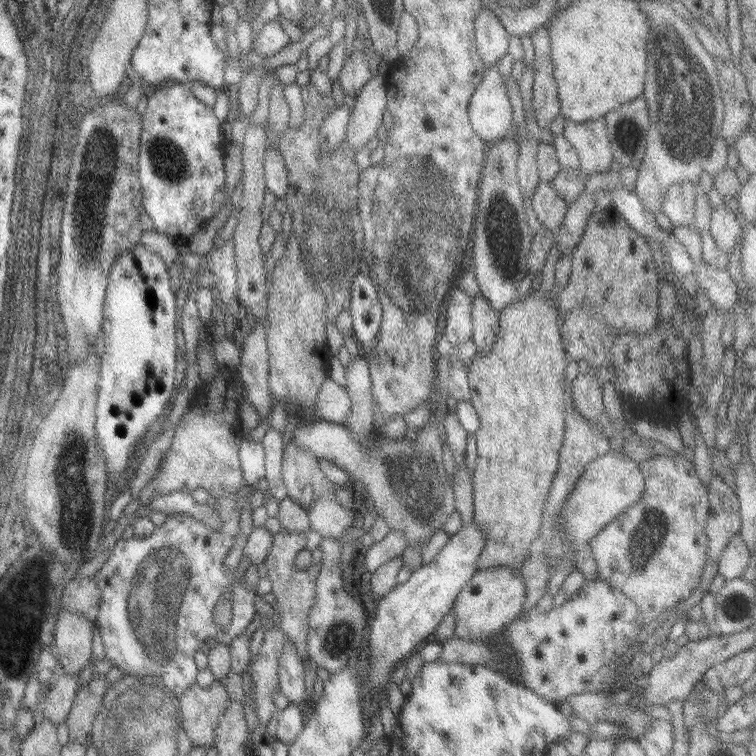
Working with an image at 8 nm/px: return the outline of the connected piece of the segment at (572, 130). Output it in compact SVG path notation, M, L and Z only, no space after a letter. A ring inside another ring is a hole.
M597 117L593 120L583 121L580 123L570 122L570 120L565 119L563 121L562 137L575 151L579 162L580 174L584 173L588 177L598 172L604 174L606 171L610 170L610 164L613 157L611 156L611 149L609 149L609 139L607 138L607 133L605 133L605 121L603 120L603 117Z

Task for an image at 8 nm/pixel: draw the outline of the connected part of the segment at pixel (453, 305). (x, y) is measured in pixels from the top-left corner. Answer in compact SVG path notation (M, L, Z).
M459 289L449 292L449 300L445 304L445 326L440 336L445 338L455 349L470 339L472 298Z

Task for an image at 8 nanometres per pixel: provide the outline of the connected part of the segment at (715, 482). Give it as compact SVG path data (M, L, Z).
M715 472L705 488L708 495L708 514L704 525L707 536L705 562L713 562L717 560L729 539L740 530L740 519L734 492Z

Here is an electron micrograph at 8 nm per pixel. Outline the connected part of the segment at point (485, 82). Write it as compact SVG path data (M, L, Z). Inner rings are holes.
M489 65L484 70L474 91L470 94L467 110L468 120L472 130L487 145L501 141L515 130L513 118L511 118L512 102L509 101L509 97L505 94L507 91L505 84L501 78L501 74L497 71L496 65Z

